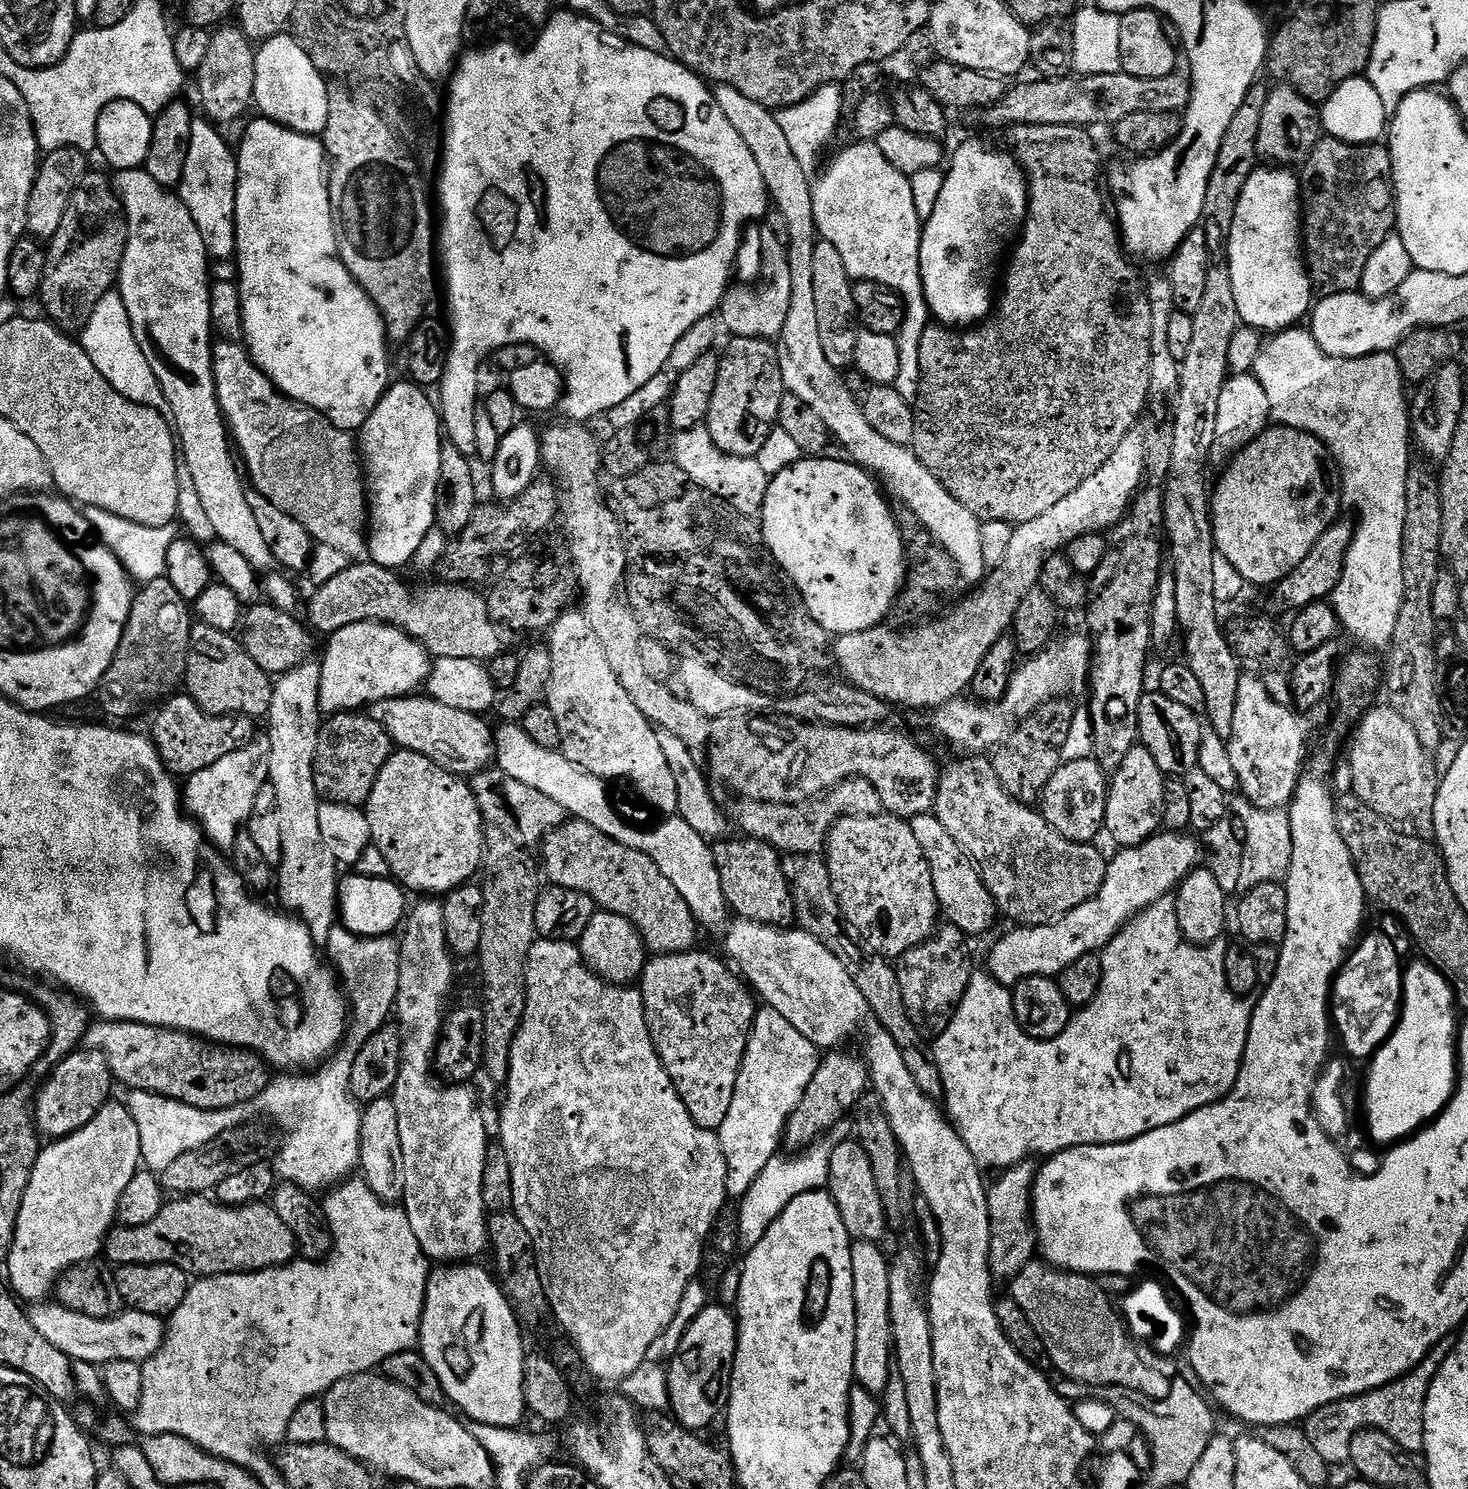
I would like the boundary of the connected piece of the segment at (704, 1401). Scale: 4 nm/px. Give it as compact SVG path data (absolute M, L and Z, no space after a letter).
M709 1306L690 1322L678 1350L667 1361L668 1402L671 1415L683 1428L704 1430L725 1415L736 1357L737 1319L731 1311Z

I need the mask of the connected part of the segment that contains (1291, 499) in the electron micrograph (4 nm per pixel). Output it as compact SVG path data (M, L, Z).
M1283 426L1265 428L1264 433L1258 438L1254 438L1254 442L1250 442L1241 452L1231 457L1229 464L1232 465L1225 470L1224 477L1217 484L1215 481L1214 491L1210 496L1212 502L1212 529L1216 535L1216 551L1226 558L1226 562L1230 562L1230 566L1234 566L1234 570L1238 570L1238 574L1242 574L1245 585L1269 584L1269 586L1275 586L1295 570L1298 562L1302 562L1302 558L1306 558L1306 554L1310 554L1310 550L1314 550L1314 546L1322 538L1325 530L1336 523L1341 515L1342 477L1340 470L1336 466L1336 460L1332 457L1332 451L1317 436L1312 436L1309 432L1303 432L1297 428L1285 428Z

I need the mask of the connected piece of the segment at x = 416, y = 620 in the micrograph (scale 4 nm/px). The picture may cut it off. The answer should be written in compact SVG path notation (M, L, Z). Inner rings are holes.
M371 562L353 563L328 584L312 592L307 623L316 632L324 632L325 637L367 620L403 628L409 636L419 640L428 655L436 660L460 658L491 662L501 655L497 621L490 614L489 601L480 597L475 587L439 582L433 588L418 589L415 596L411 586L403 584L396 576L399 575L393 569Z

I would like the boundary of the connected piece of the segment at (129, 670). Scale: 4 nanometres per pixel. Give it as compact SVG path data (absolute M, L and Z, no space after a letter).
M167 576L145 584L135 593L122 642L98 689L100 708L116 720L132 720L151 704L159 705L184 684L188 655L194 643L194 612Z

